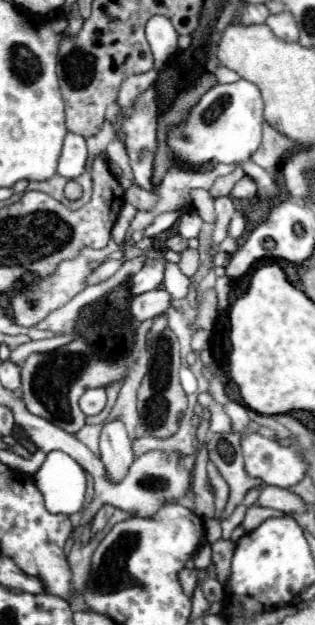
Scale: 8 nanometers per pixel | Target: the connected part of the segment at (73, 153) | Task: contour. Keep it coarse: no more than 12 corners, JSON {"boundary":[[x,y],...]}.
{"boundary":[[68,132],[58,174],[70,180],[84,172],[86,140]]}

